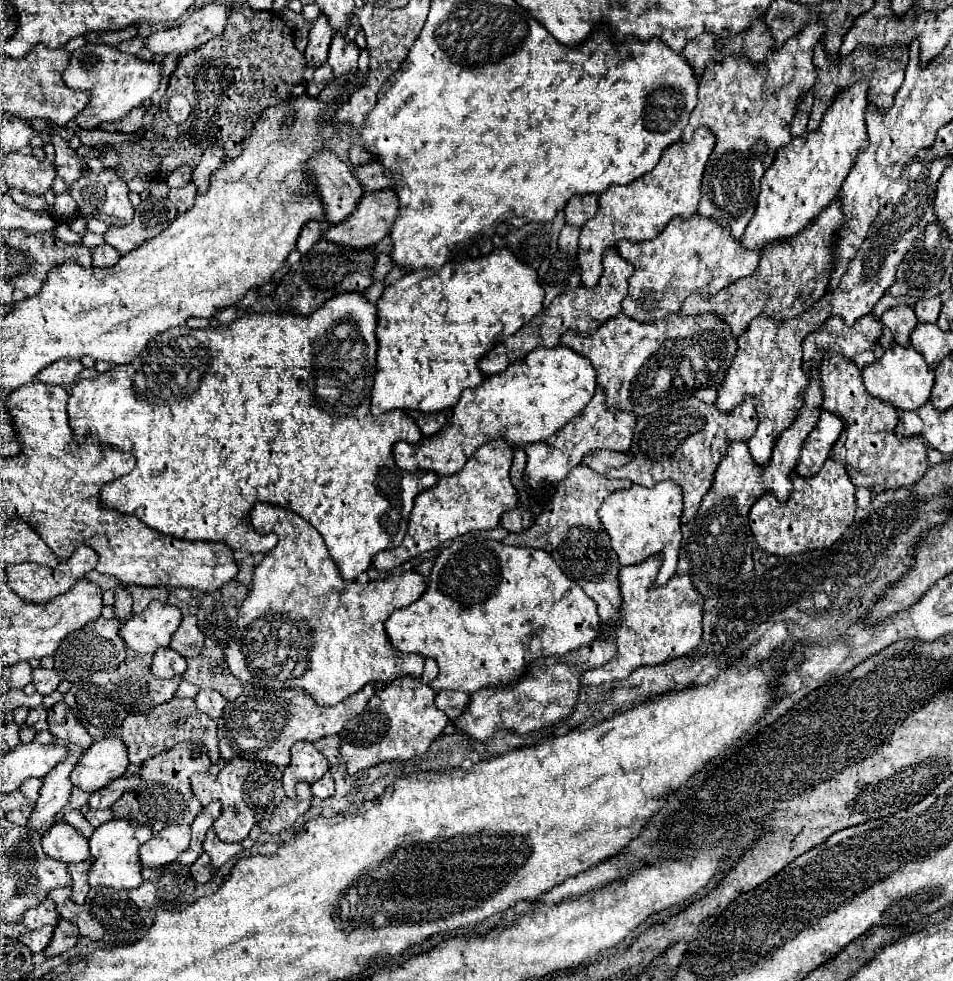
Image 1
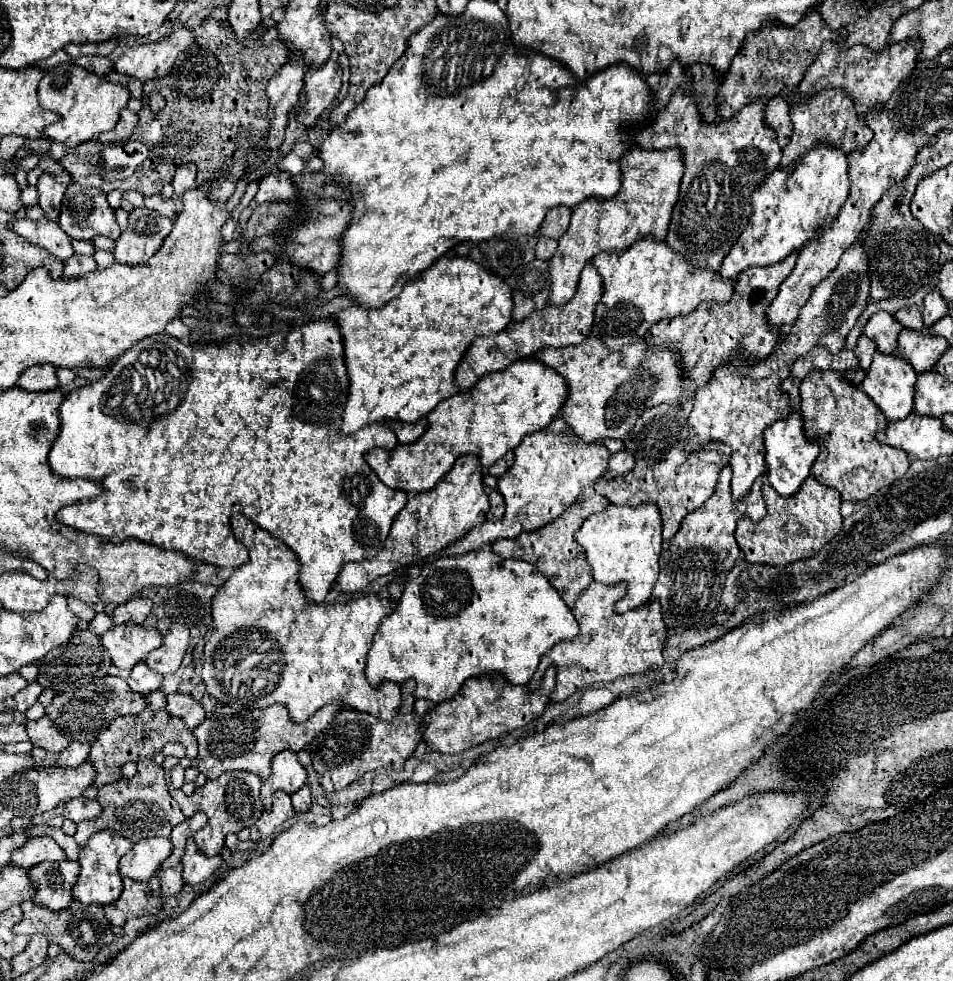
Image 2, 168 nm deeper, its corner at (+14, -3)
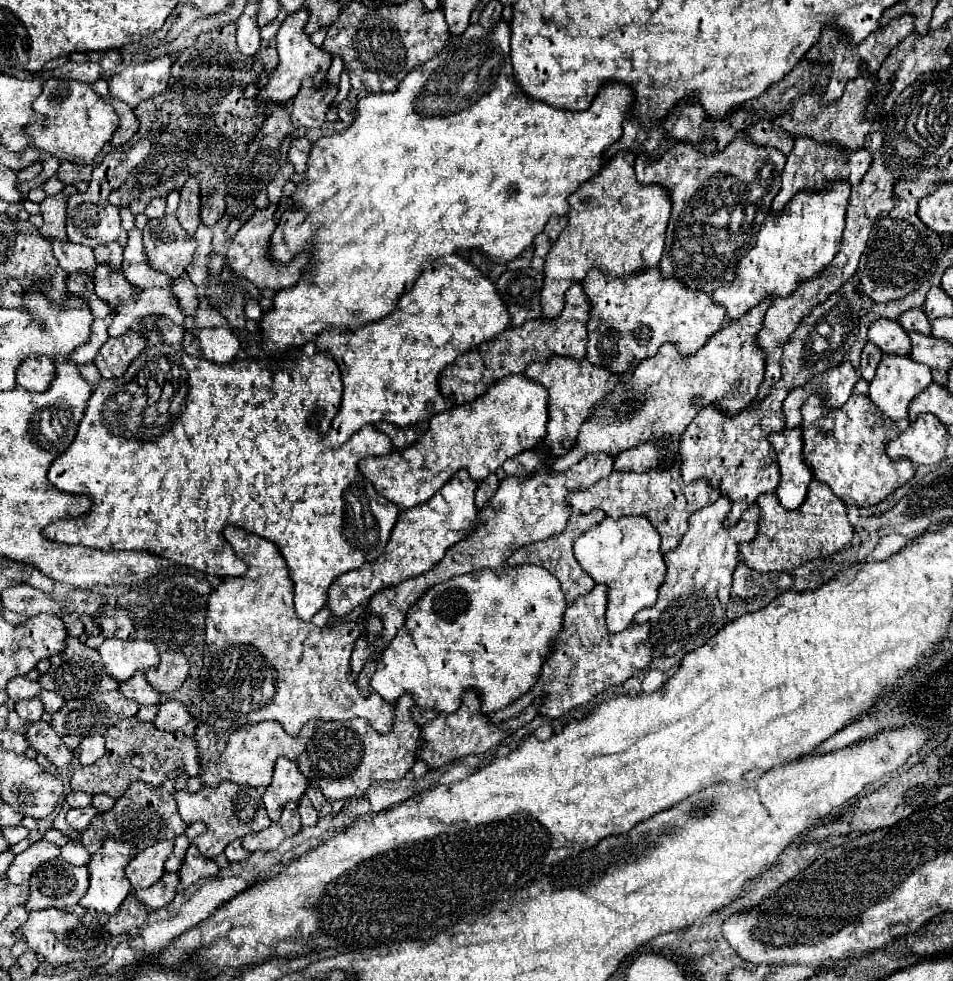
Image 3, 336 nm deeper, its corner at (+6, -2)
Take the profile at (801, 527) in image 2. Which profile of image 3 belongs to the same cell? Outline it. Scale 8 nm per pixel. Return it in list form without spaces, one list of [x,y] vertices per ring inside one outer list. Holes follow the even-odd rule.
[[[811,481],[809,495],[797,511],[785,511],[775,495],[761,495],[761,499],[757,499],[757,507],[761,513],[757,535],[753,541],[739,545],[745,565],[757,573],[791,571],[811,559],[839,551],[853,539],[853,527],[847,521],[845,503],[821,481]]]

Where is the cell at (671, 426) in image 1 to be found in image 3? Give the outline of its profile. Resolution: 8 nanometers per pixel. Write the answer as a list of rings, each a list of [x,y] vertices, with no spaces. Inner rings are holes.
[[[677,455],[673,471],[645,471],[645,473],[613,471],[607,479],[597,481],[585,491],[573,491],[565,503],[575,513],[589,513],[591,509],[603,509],[607,517],[623,517],[623,515],[643,515],[653,523],[653,527],[661,535],[661,553],[671,551],[679,545],[681,537],[689,529],[689,517],[703,509],[705,505],[711,505],[719,499],[719,491],[709,489],[709,483],[705,479],[699,479],[693,485],[681,485],[681,473],[677,471]]]

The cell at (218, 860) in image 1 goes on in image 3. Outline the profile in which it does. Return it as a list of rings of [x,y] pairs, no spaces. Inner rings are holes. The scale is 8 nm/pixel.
[[[191,845],[187,849],[187,855],[185,855],[185,861],[179,869],[179,891],[191,887],[193,883],[201,881],[201,879],[209,879],[209,877],[215,877],[219,873],[219,867],[211,861],[211,859],[205,859],[195,845]]]

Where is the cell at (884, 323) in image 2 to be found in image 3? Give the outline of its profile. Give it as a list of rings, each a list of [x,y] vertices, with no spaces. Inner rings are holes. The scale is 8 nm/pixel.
[[[879,319],[869,327],[869,341],[877,345],[883,355],[909,355],[911,351],[909,333],[897,321],[889,319]]]

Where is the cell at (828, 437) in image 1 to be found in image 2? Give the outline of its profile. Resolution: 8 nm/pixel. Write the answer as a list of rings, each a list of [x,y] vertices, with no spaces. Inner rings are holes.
[[[791,412],[787,418],[777,420],[765,430],[765,462],[767,462],[767,478],[769,484],[781,494],[789,496],[797,492],[797,488],[803,484],[803,480],[811,474],[811,466],[819,454],[817,440],[809,438],[805,434],[801,412]]]

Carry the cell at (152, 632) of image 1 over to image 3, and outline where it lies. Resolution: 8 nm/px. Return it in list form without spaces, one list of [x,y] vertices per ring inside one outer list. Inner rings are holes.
[[[107,639],[99,649],[105,673],[117,683],[131,679],[135,671],[147,671],[159,663],[159,653],[151,641]]]

